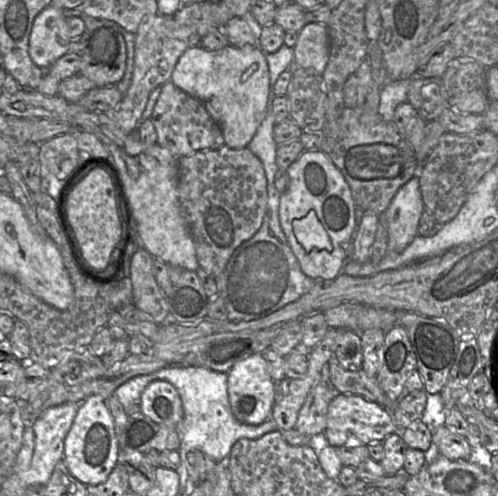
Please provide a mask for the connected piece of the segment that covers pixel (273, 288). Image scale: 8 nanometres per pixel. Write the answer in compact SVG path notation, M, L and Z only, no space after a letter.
M282 45L278 51L266 54L270 74L270 92L266 108L266 117L258 127L248 144L249 150L257 156L264 167L267 178L267 206L259 230L248 240L239 245L230 257L223 272L214 277L218 294L223 297L229 321L255 321L263 319L289 303L299 299L311 290L316 280L307 276L293 254L279 221L281 193L277 190L274 179L278 169L276 152L278 145L274 140L276 120L273 115L273 101L276 97L274 85L279 76L294 61L294 48Z

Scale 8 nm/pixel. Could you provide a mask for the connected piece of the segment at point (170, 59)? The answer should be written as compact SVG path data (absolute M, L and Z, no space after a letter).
M146 16L135 37L131 84L117 108L104 113L112 117L125 133L135 132L151 92L171 79L180 57L187 49L199 46L200 42L201 38L195 27L180 26L170 16Z

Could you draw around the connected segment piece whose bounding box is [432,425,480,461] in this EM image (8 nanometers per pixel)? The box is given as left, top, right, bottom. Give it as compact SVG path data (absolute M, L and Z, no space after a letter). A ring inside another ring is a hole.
M446 425L432 430L432 442L440 455L451 461L469 460L480 455L474 452L465 437L457 435Z

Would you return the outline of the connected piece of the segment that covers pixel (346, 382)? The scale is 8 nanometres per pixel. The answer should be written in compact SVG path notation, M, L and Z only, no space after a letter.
M334 356L329 360L329 380L338 394L361 396L387 410L393 410L398 403L386 395L376 377L368 376L362 369L357 372L347 371Z

